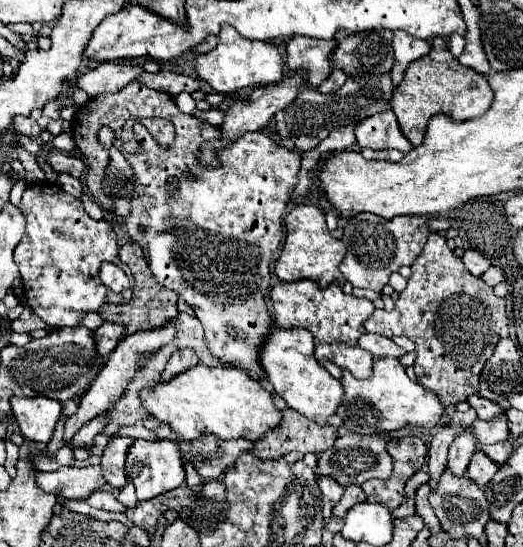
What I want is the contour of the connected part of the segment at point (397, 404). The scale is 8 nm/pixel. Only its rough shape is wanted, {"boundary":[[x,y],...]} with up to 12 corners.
{"boundary":[[396,358],[344,372],[338,416],[358,434],[432,428],[444,408]]}

